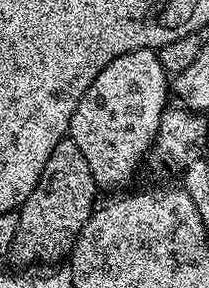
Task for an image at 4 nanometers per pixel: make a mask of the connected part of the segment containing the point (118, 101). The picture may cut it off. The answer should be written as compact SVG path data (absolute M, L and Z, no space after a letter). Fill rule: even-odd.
M134 50L117 56L85 88L85 96L73 112L69 136L93 172L96 187L123 186L135 174L135 169L148 157L161 124L161 116L168 109L169 76L161 68L158 53L153 50Z

